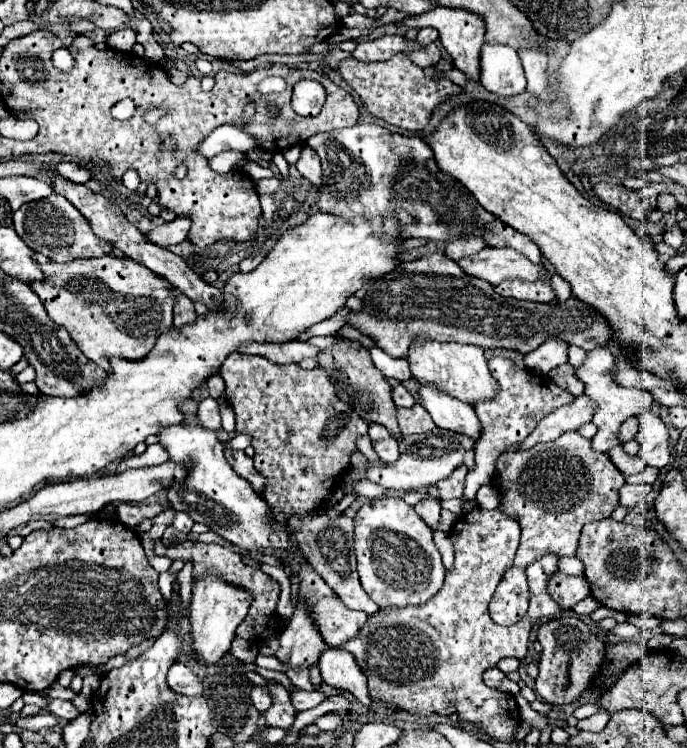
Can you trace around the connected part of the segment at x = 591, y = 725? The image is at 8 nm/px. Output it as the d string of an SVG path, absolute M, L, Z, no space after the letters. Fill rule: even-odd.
M600 710L598 714L590 716L590 718L584 718L584 720L578 720L578 730L588 730L588 732L600 732L610 720L610 714L608 710Z

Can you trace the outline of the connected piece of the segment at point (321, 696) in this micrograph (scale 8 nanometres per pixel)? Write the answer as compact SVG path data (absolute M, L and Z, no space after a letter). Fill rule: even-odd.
M294 690L292 692L292 706L298 710L298 712L304 712L304 710L310 710L318 704L322 704L328 696L322 692L322 690L312 690L312 692L304 692L304 690Z

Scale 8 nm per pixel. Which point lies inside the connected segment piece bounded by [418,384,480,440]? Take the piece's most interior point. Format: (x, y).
(447, 412)

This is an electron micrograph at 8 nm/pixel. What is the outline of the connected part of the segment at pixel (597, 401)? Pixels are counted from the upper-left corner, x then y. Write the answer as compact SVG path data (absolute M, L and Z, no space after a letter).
M598 346L594 350L590 350L586 354L586 360L582 366L574 368L574 374L578 380L584 382L584 394L592 400L592 404L596 406L594 414L592 414L592 422L598 426L598 434L592 438L592 448L596 452L608 452L612 446L618 446L618 428L620 424L630 418L630 416L638 416L644 414L652 408L652 394L640 388L622 388L616 380L614 380L614 372L618 370L618 362L614 358L614 354L608 350L608 346Z

